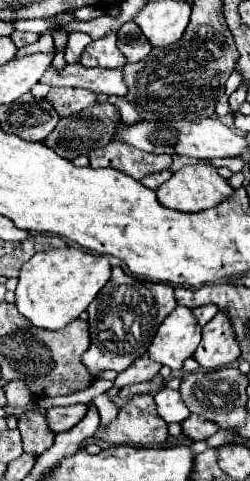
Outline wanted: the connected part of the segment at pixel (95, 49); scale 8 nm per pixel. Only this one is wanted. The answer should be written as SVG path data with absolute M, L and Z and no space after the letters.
M111 32L109 36L91 42L83 56L81 56L81 64L83 66L101 66L101 68L121 68L125 66L125 56L119 52L119 48L115 46L115 32Z

